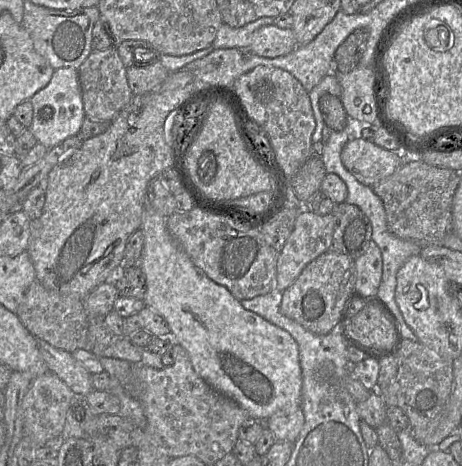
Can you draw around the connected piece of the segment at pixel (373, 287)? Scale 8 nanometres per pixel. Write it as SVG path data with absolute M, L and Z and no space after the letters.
M370 241L367 250L355 261L355 289L364 294L377 294L382 276L382 254L378 245Z

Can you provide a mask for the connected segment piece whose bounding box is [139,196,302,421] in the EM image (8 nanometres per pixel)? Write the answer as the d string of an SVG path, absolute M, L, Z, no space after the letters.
M145 196L145 209L143 212L142 224L140 228L144 235L144 245L139 260L139 266L145 279L145 295L143 299L145 306L153 309L164 318L171 330L172 339L185 349L195 372L213 389L232 399L243 409L245 409L248 412L250 418L265 421L276 411L286 406L301 406L302 373L299 361L299 347L297 342L284 329L265 320L258 314L244 309L240 301L233 297L233 295L225 287L208 278L202 270L196 267L187 253L169 233L166 225L167 218L168 217L163 217L151 206L146 204Z

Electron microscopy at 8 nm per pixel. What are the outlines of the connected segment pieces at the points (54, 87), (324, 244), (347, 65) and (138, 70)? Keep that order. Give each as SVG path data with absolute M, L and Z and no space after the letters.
M78 69L54 70L49 83L36 92L30 102L33 107L33 119L29 129L38 143L50 149L67 138L77 135L85 118Z
M304 208L300 210L295 220L293 231L288 237L283 249L278 254L276 275L277 290L284 291L287 289L294 283L307 264L331 249L333 232L334 217L331 213L321 216Z
M364 29L355 30L339 46L334 56L334 71L330 74L349 73L357 68L368 43L367 32Z
M159 62L146 65L136 63L126 68L127 80L133 95L142 95L157 89L169 76L170 72Z

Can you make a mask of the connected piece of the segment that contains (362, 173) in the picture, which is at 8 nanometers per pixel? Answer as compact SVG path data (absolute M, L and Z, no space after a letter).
M355 135L344 145L341 161L347 171L362 185L372 187L395 173L404 163L398 152L381 148Z

